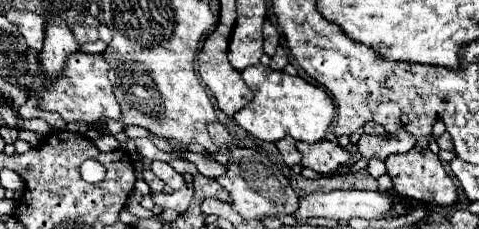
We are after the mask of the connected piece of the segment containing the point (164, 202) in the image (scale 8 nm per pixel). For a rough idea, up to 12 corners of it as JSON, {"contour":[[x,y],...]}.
{"contour":[[183,185],[171,195],[153,193],[161,209],[187,211],[193,187]]}

